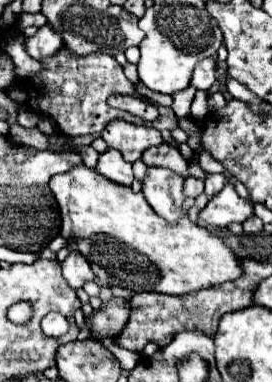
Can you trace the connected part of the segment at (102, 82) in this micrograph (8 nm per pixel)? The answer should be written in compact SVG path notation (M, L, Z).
M61 47L57 53L53 53L51 57L45 57L41 59L41 65L43 69L37 73L37 75L31 75L27 77L21 85L23 89L27 91L27 101L25 105L37 113L37 115L45 115L45 117L51 117L57 125L57 131L61 135L67 135L67 137L79 137L79 135L87 135L87 133L101 133L105 129L105 125L113 119L125 119L129 123L143 123L143 125L149 125L149 127L155 127L155 129L169 129L173 131L177 127L177 119L175 119L175 113L171 107L161 107L157 105L159 109L159 117L155 121L143 121L143 119L137 119L133 117L131 113L125 113L121 109L113 109L107 105L107 99L109 95L137 95L135 91L135 85L125 77L123 73L123 67L111 57L111 55L105 55L105 53L89 53L89 55L75 55L75 53L69 53L69 49Z

